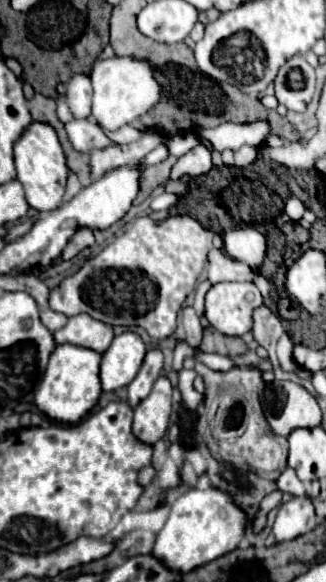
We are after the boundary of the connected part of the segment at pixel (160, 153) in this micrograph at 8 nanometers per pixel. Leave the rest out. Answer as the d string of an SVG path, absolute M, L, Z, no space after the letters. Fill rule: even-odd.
M159 145L157 149L153 149L145 159L143 159L143 165L147 167L147 165L155 165L155 163L161 163L161 161L165 161L167 159L167 155L169 155L169 151L167 151L167 147L163 147L163 145Z

